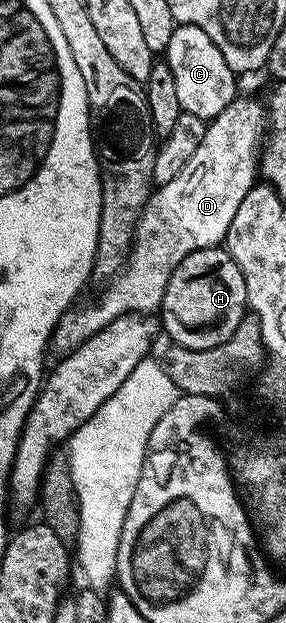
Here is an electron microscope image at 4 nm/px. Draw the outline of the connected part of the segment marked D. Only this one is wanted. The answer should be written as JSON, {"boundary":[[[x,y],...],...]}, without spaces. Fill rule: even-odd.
{"boundary":[[[239,94],[233,102],[224,106],[216,118],[207,123],[204,138],[200,138],[200,146],[192,153],[192,158],[184,165],[184,170],[172,178],[172,182],[160,184],[150,193],[150,201],[134,227],[134,246],[130,250],[130,259],[126,261],[122,271],[105,285],[106,288],[95,300],[87,304],[79,303],[72,306],[60,318],[54,328],[53,347],[59,348],[59,353],[73,352],[80,347],[89,336],[94,336],[100,330],[111,324],[116,318],[131,314],[154,314],[162,307],[162,299],[166,293],[168,282],[172,278],[172,270],[188,258],[196,250],[219,247],[228,234],[228,226],[232,226],[232,218],[236,210],[240,210],[240,202],[244,202],[244,194],[252,190],[260,176],[260,153],[264,147],[262,131],[268,128],[268,112],[258,100]]]}

